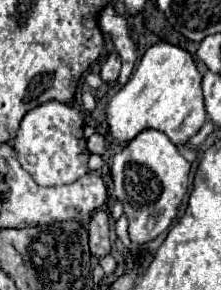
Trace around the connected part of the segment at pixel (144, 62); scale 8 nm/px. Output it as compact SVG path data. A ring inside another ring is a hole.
M157 41L141 57L129 83L123 85L107 107L107 123L115 143L127 143L143 129L159 129L175 145L183 145L205 123L201 73L193 55L167 41Z

